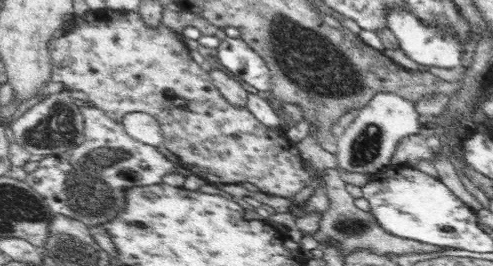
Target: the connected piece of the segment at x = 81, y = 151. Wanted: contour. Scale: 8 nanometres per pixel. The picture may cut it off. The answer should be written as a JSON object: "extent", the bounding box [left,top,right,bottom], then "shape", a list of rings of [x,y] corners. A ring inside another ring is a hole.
{"extent":[25,104,191,228],"shape":[[[84,104],[80,107],[84,117],[84,143],[56,155],[44,155],[39,159],[38,168],[27,174],[25,181],[43,199],[52,215],[62,214],[79,220],[89,226],[103,228],[103,224],[117,217],[125,205],[125,190],[160,183],[161,177],[172,172],[181,172],[186,177],[191,173],[174,165],[150,144],[138,143],[125,132],[124,123],[112,120],[103,110]]]}

